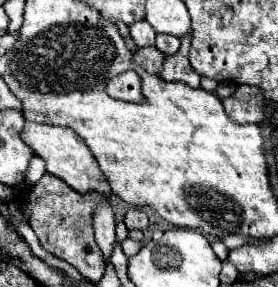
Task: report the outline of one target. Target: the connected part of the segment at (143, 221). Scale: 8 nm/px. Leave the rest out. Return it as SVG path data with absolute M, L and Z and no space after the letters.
M131 207L127 211L127 215L125 215L125 225L127 225L127 229L141 229L141 231L145 231L147 225L149 225L149 219L147 219L143 209Z

